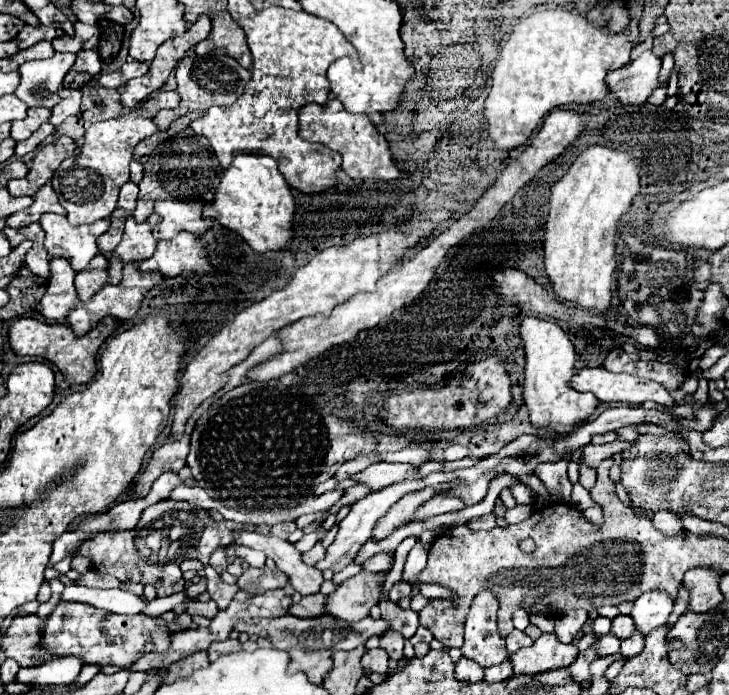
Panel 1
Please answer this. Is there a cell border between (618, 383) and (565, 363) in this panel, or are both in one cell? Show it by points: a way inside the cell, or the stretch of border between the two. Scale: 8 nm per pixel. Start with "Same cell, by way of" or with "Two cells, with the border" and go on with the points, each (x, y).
Two cells, with the border (578, 369), (578, 372), (575, 374), (575, 376), (571, 378), (571, 386), (575, 388), (575, 390), (578, 390), (579, 392), (592, 392), (600, 401)

